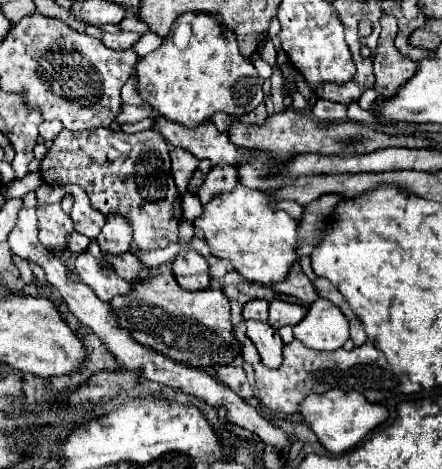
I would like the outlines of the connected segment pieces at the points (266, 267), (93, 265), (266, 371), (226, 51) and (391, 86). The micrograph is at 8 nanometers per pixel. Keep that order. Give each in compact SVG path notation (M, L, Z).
M240 186L234 192L204 204L204 212L194 222L194 228L204 234L210 254L230 260L248 282L272 286L276 282L284 282L292 264L300 262L298 226L302 216L304 208L298 202L282 200L268 204L262 202L262 194L258 190Z
M90 252L78 254L72 262L72 270L104 302L110 302L116 296L126 296L132 292L132 284L122 280L116 272L108 272L106 268L102 268Z
M292 340L284 346L284 362L280 368L272 370L264 364L254 366L256 370L256 388L260 402L274 412L282 414L294 414L300 408L300 402L310 394L322 394L332 388L340 388L344 392L356 390L364 394L372 402L388 402L388 400L400 400L414 392L418 392L418 384L414 384L408 374L388 364L384 354L372 344L366 342L362 346L352 348L350 352L338 348L332 352L322 350L310 350L302 342Z
M188 12L178 18L162 46L136 66L140 96L164 118L188 128L204 124L216 112L242 116L264 100L264 80L240 54L236 36L210 15Z
M380 34L374 54L374 90L384 100L394 98L396 92L416 74L416 64L396 50L394 38L396 34Z

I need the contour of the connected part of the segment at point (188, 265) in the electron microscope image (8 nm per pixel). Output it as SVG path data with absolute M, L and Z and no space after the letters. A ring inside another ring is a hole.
M182 250L172 262L172 272L184 290L204 290L210 286L208 262L194 250Z

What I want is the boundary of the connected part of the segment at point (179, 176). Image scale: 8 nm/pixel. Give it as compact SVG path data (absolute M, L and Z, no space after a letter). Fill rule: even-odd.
M170 148L170 158L172 158L172 176L174 176L174 182L180 190L180 194L186 192L186 186L198 166L198 160L194 158L194 154L188 154L186 150L180 150L180 148Z

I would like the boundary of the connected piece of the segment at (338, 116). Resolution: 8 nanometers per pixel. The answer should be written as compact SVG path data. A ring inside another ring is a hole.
M316 100L316 106L312 108L314 116L320 122L342 122L346 120L346 106L330 100Z

